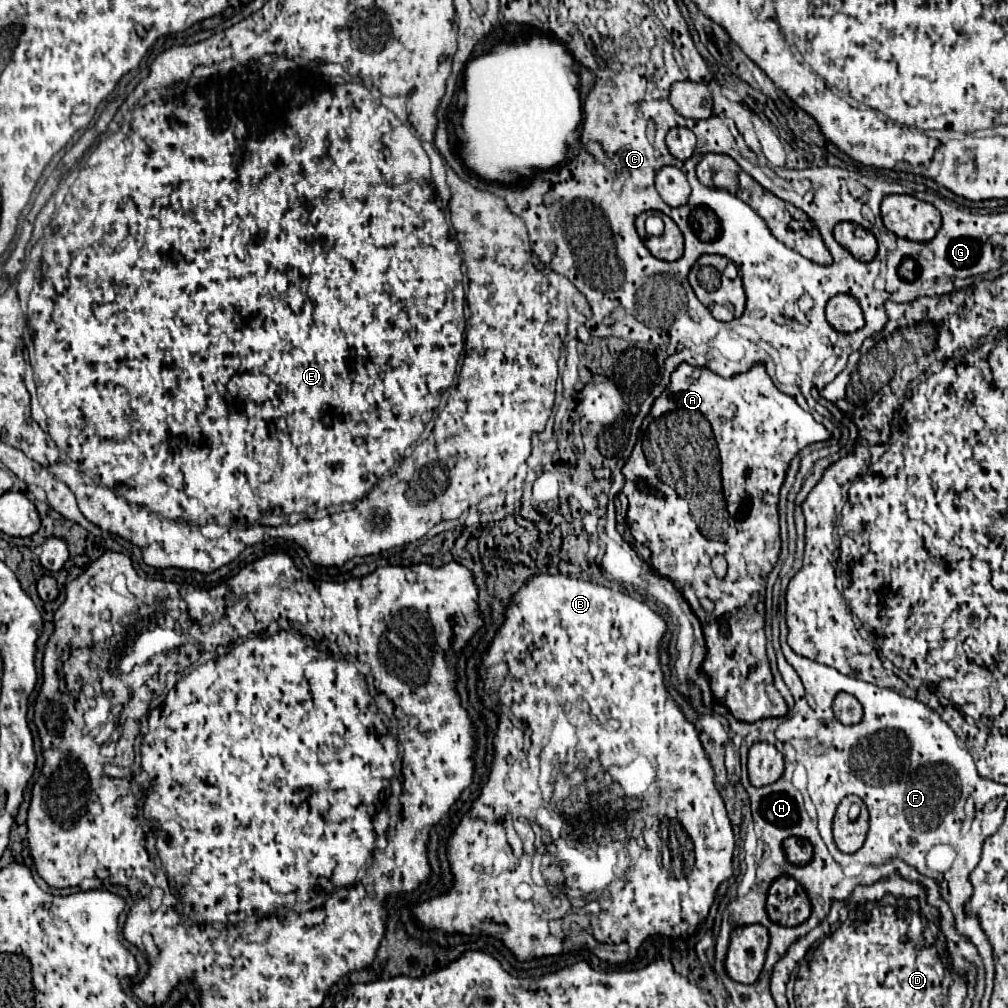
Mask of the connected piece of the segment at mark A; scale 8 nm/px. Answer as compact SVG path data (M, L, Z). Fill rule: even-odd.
M680 364L680 368L672 374L668 390L654 402L650 416L643 420L640 431L646 434L634 446L630 460L622 468L626 476L626 486L622 492L628 492L626 496L630 496L626 528L630 530L634 542L640 542L652 550L652 568L682 588L684 598L700 618L708 650L702 668L710 678L716 700L720 700L734 714L734 718L746 722L786 716L788 706L774 688L764 636L766 576L772 572L780 554L776 504L790 460L804 446L828 440L828 430L818 424L810 412L802 410L792 396L780 392L766 374L764 366L754 366L746 374L734 378L720 378L708 368ZM716 552L722 552L728 562L728 574L722 580L710 566ZM700 598L712 600L714 610L706 612L700 606Z

